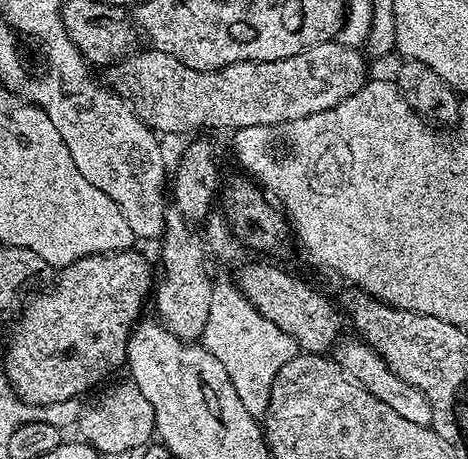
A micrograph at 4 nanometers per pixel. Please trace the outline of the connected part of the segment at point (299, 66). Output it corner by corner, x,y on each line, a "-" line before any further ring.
338,41
318,43
281,61
234,63
216,71
189,69
189,65
181,65
181,61
177,61
177,57
169,57
169,53
161,53
154,49
146,50
140,50
122,59
121,62
112,63
107,67
105,83
135,110
137,117
146,127
150,127
156,133
164,131
167,135
187,135
190,131
203,126
238,129
274,128
275,123
294,125
298,119
333,109
350,95
360,91
369,79
367,63
362,55
364,52
354,47
347,47

